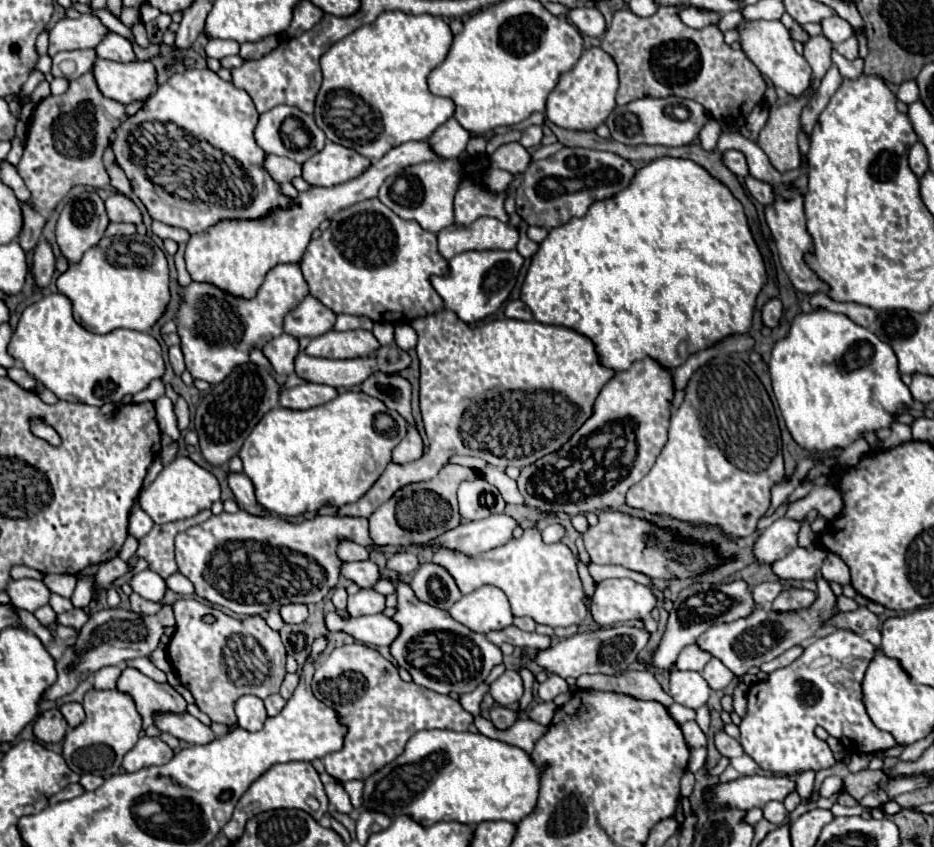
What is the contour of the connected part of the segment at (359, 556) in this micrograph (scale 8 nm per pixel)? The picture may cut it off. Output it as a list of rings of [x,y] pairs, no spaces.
[[[340,540],[336,554],[342,562],[356,562],[356,560],[368,560],[368,552],[364,546],[352,542],[352,540]]]

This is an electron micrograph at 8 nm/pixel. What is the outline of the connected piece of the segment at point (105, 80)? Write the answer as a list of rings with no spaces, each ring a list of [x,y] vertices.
[[[96,60],[94,76],[100,92],[122,104],[146,100],[154,92],[158,78],[150,60],[132,60],[128,64]]]

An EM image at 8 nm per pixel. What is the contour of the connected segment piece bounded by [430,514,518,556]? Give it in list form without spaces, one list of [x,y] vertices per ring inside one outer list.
[[[494,514],[486,520],[466,522],[458,528],[446,532],[446,536],[440,536],[438,540],[432,540],[430,544],[438,544],[450,550],[466,552],[468,556],[492,550],[496,546],[506,544],[512,538],[514,528],[518,522],[508,514]]]

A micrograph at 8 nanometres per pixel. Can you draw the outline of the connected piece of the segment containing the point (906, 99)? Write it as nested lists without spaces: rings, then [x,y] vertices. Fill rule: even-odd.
[[[914,80],[904,82],[904,84],[900,86],[900,90],[898,90],[896,96],[898,96],[898,100],[902,100],[904,104],[916,102],[916,100],[918,100],[918,86],[916,86],[916,82],[914,82]]]

